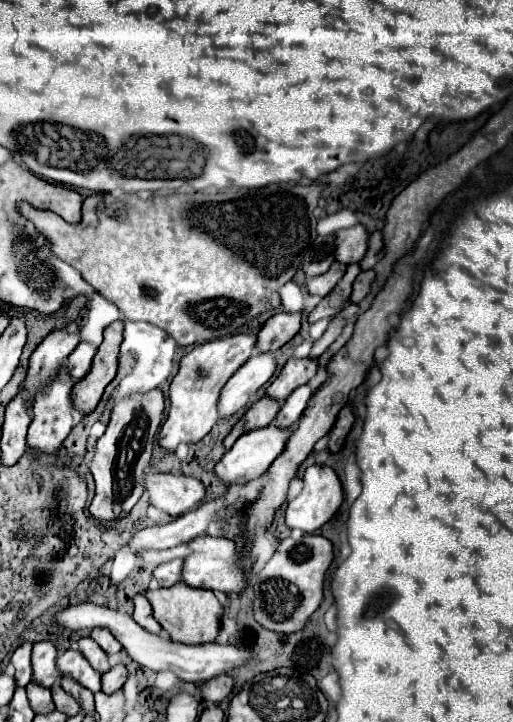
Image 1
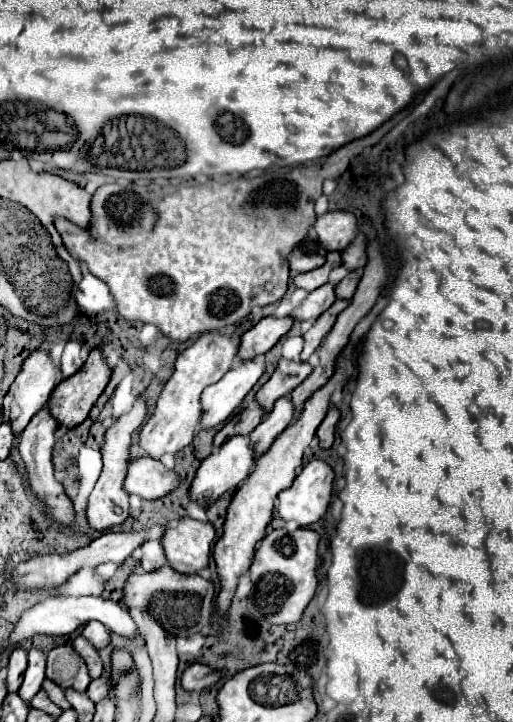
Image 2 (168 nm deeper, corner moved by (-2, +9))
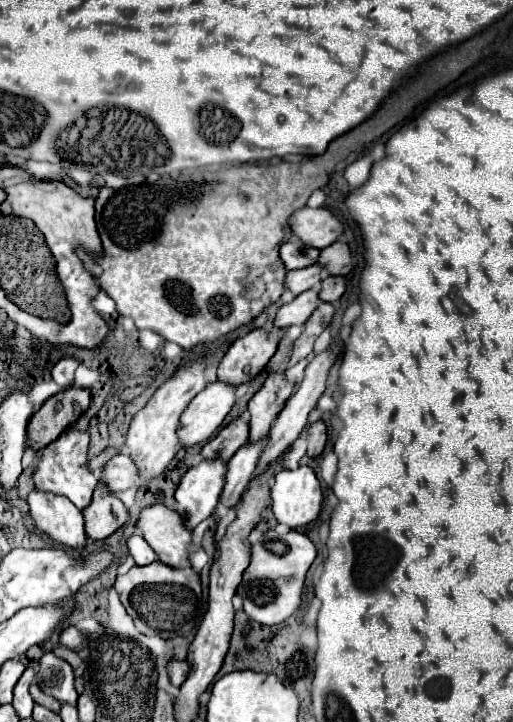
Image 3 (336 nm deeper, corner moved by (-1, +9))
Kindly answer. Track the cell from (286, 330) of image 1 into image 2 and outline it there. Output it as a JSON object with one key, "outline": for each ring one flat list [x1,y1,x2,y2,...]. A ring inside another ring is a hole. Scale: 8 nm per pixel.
{"outline":[[263,317,253,329,249,329,241,337,239,355,241,357,255,357,267,353,285,333,289,333,293,325,291,317]]}

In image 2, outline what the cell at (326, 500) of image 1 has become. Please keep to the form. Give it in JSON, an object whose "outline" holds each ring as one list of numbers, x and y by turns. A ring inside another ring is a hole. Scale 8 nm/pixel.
{"outline":[[311,459,301,475,295,477,293,485,287,491,279,493,277,511,285,521,297,521,301,527,307,527,319,521,333,495,335,471,321,459]]}

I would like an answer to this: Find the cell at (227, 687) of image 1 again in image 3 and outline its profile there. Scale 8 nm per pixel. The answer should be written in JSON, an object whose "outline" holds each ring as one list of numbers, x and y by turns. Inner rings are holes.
{"outline":[[170,661,168,663,168,675,170,675,170,683,174,687,180,687,184,681,186,681,186,675,188,675,188,663,186,661]]}

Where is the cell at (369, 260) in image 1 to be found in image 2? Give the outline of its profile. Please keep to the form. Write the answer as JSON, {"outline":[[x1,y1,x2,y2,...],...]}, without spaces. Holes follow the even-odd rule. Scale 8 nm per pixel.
{"outline":[[359,233,359,235,355,237,355,241,351,243,351,247,347,247,347,249,341,253,341,257,343,257,343,265,345,265,347,269,353,271,353,269,365,267,365,263,367,263,365,245,367,245,367,239,365,239,363,233]]}

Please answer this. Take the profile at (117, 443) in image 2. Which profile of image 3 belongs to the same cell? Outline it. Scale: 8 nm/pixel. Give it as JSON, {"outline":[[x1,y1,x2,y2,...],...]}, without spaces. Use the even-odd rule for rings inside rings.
{"outline":[[98,485,90,507,86,507,82,513,86,519,86,535,92,541,104,541,128,519,124,503,114,497,104,485]]}

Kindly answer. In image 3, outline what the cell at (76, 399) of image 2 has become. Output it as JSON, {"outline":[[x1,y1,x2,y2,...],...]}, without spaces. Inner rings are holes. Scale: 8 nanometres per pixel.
{"outline":[[66,389,62,393,56,393,50,397,30,419,28,423,28,449,44,449,48,443,58,439,66,427,74,425,74,421,80,417,80,413,74,413,76,409,88,409,90,405,90,391,88,389]]}

